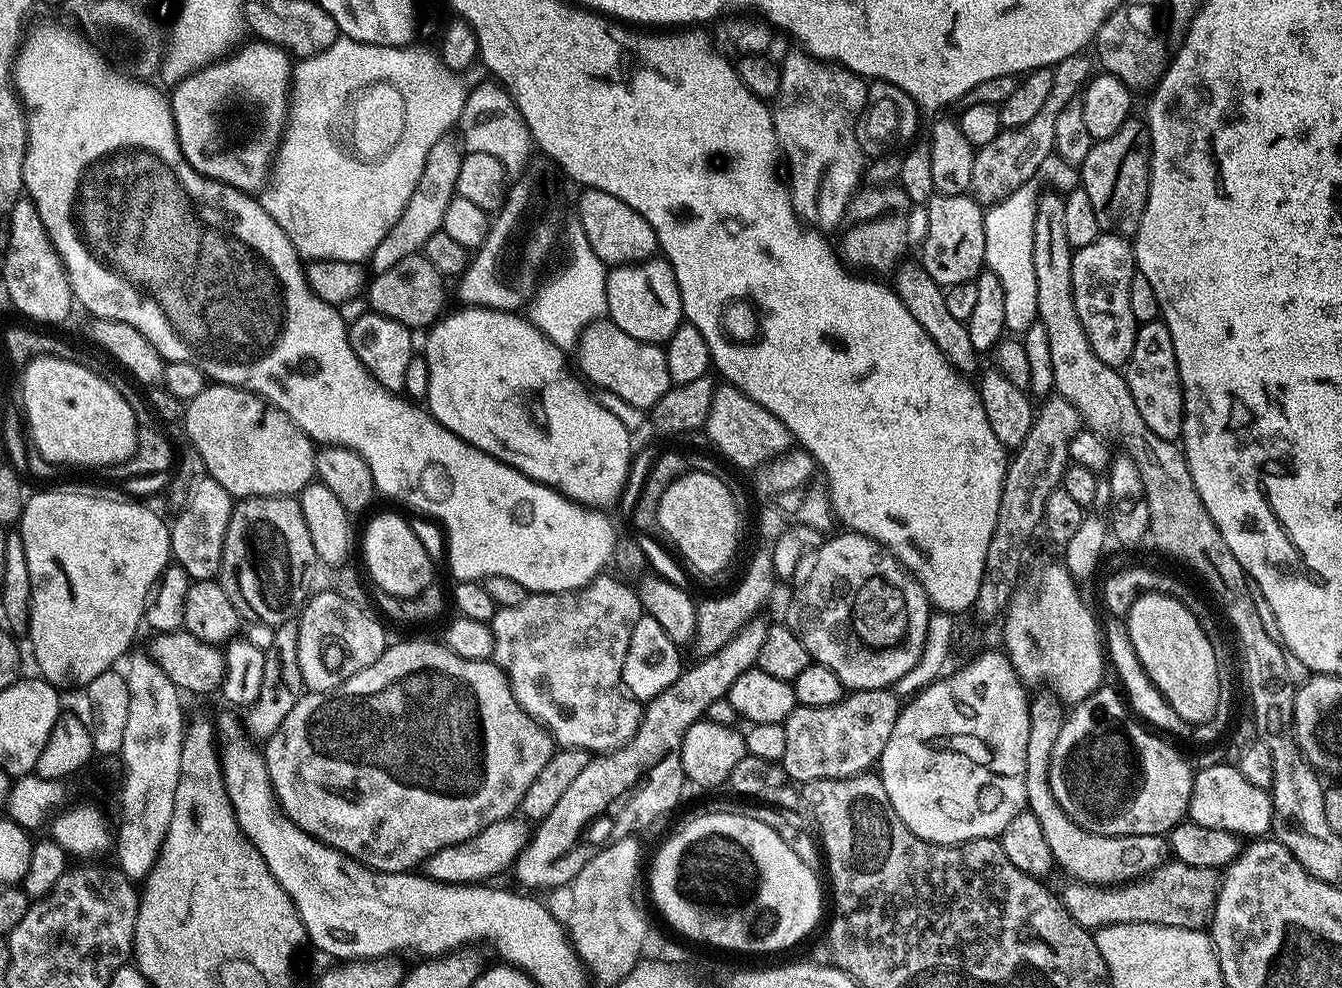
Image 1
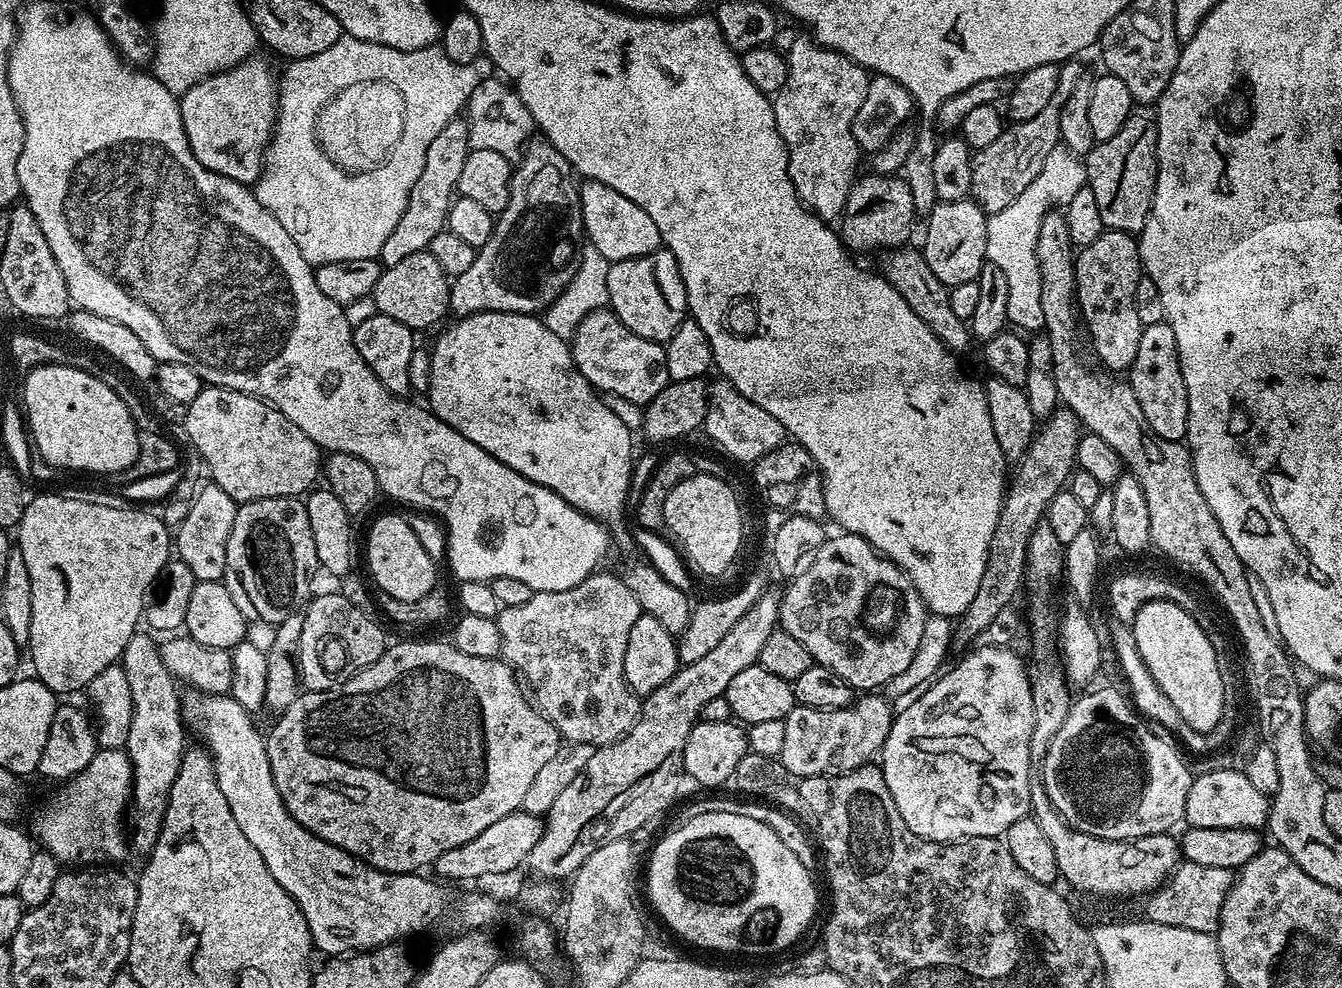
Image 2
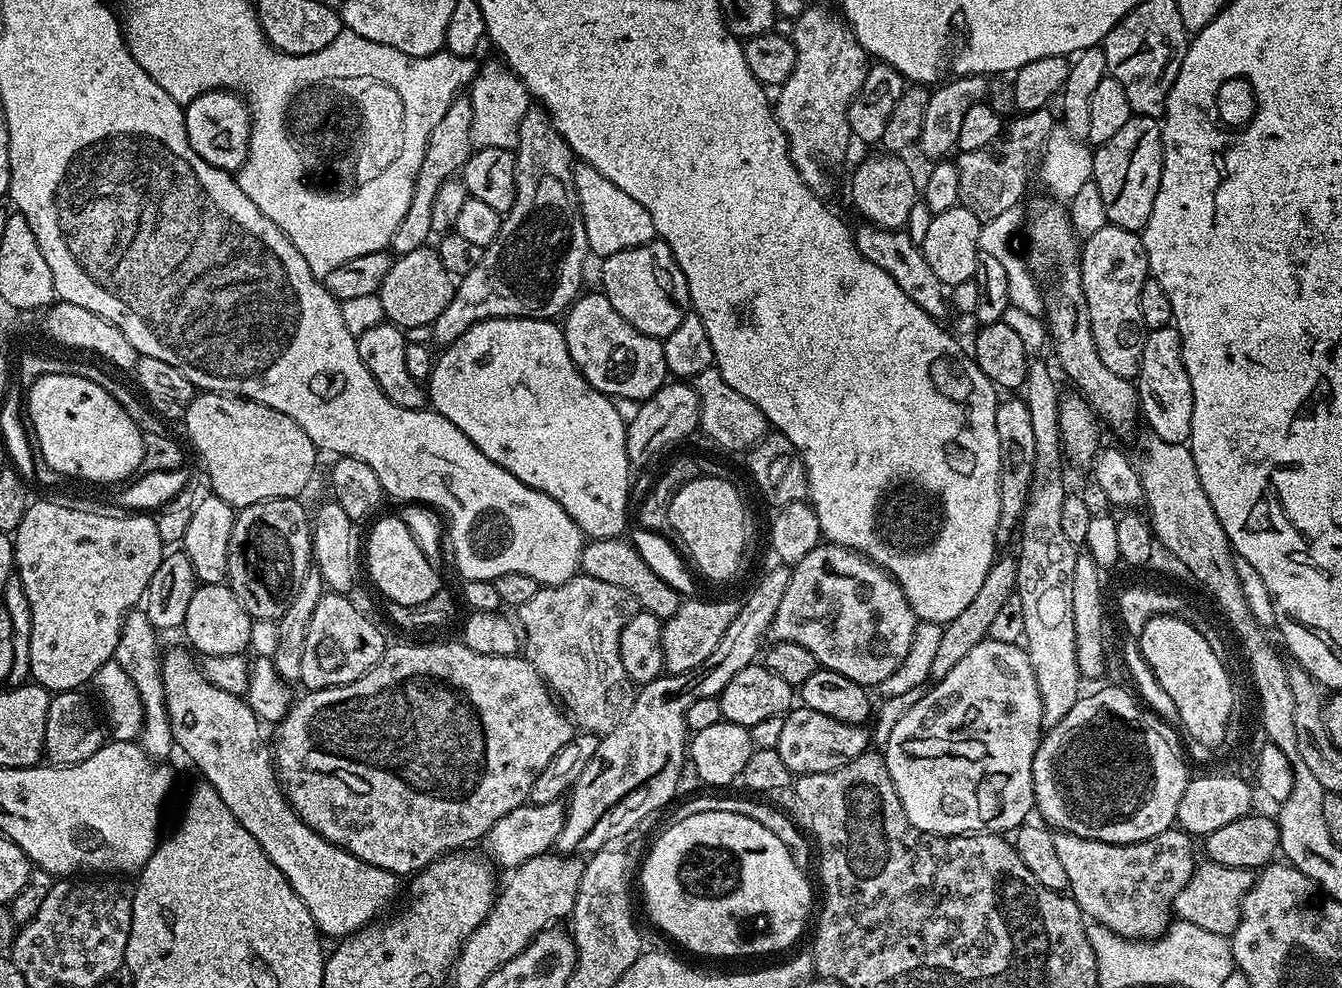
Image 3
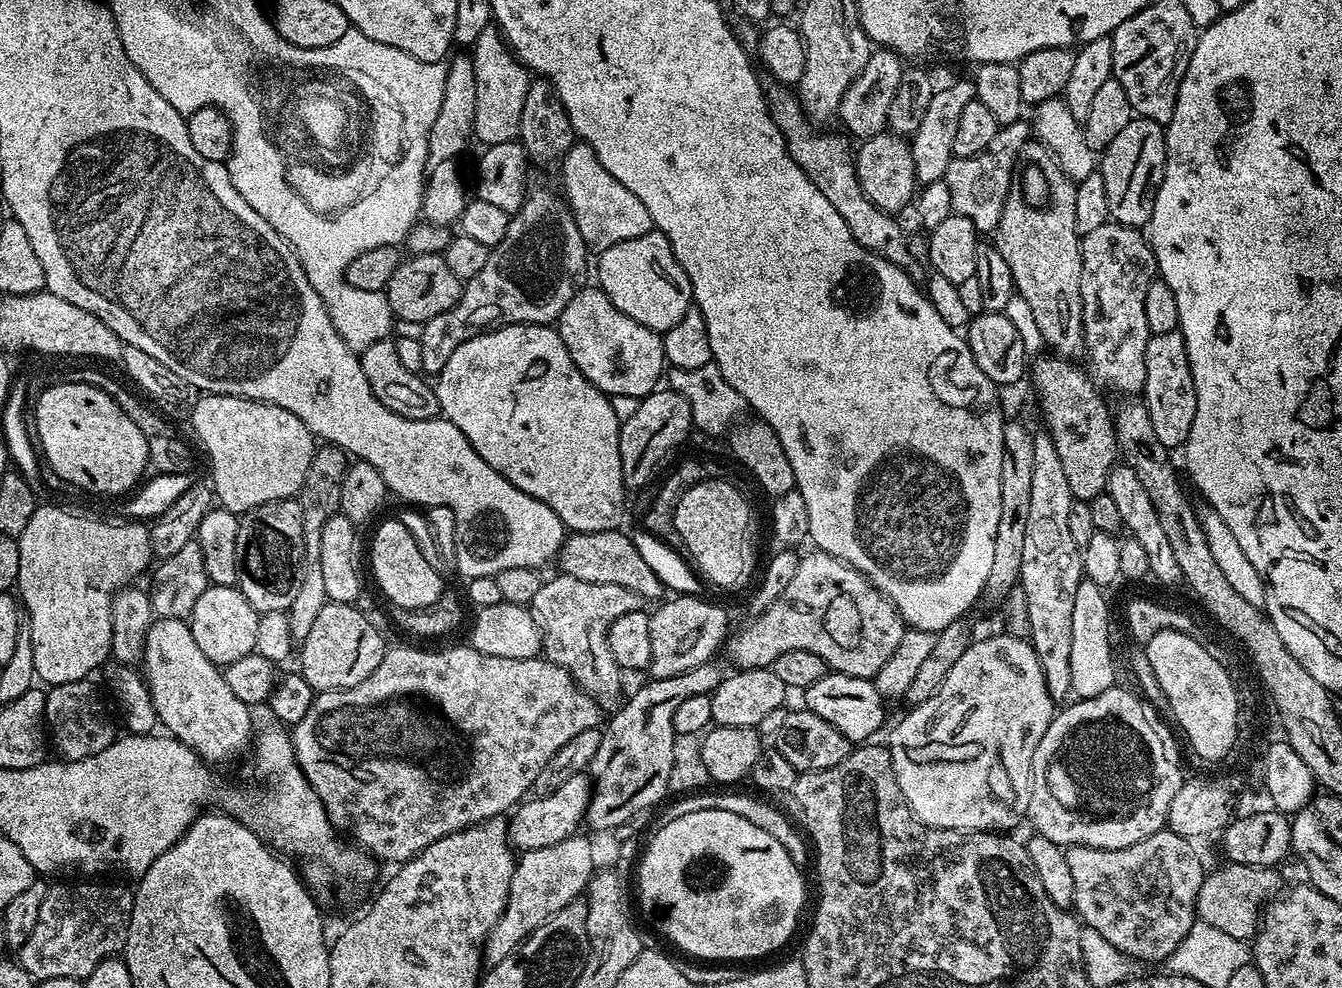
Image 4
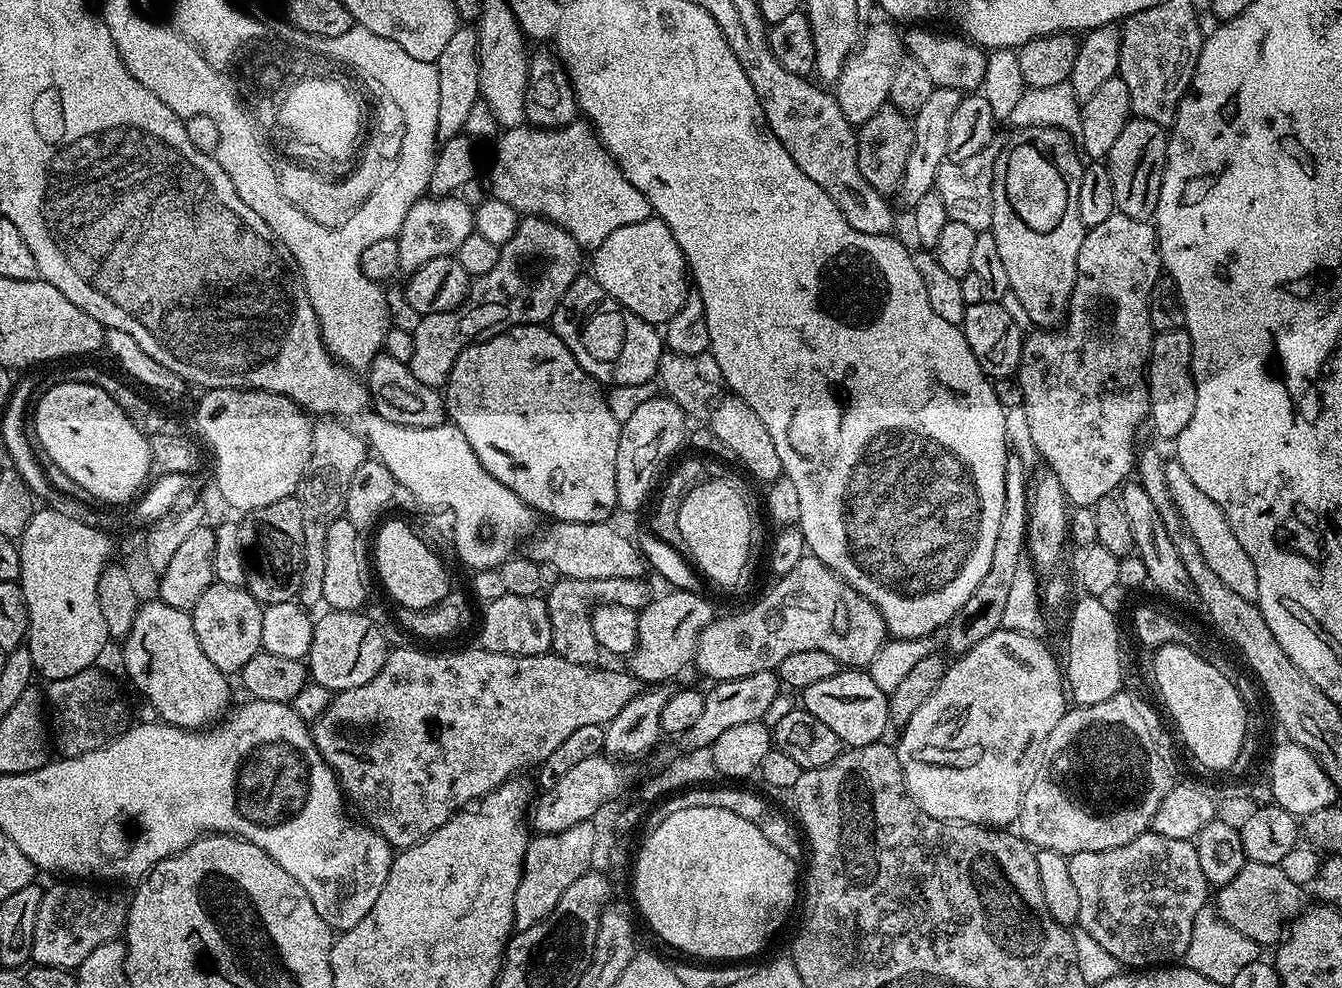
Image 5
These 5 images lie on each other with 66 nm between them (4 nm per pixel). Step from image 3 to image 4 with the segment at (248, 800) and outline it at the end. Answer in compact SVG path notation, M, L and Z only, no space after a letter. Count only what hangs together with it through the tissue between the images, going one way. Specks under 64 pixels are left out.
M174 618L153 619L150 630L144 639L144 655L142 657L142 675L150 690L150 698L154 702L154 710L156 711L157 721L162 725L163 731L169 736L173 736L175 740L181 740L187 748L194 750L201 761L213 762L212 760L220 760L224 756L230 755L232 752L238 751L244 744L244 740L253 735L252 732L252 716L249 705L242 702L242 698L234 698L234 693L230 691L230 686L226 686L226 678L222 675L221 669L210 662L210 658L206 658L206 654L202 654L202 649L198 647L198 642L194 642L194 634L190 630L187 622L175 620Z

